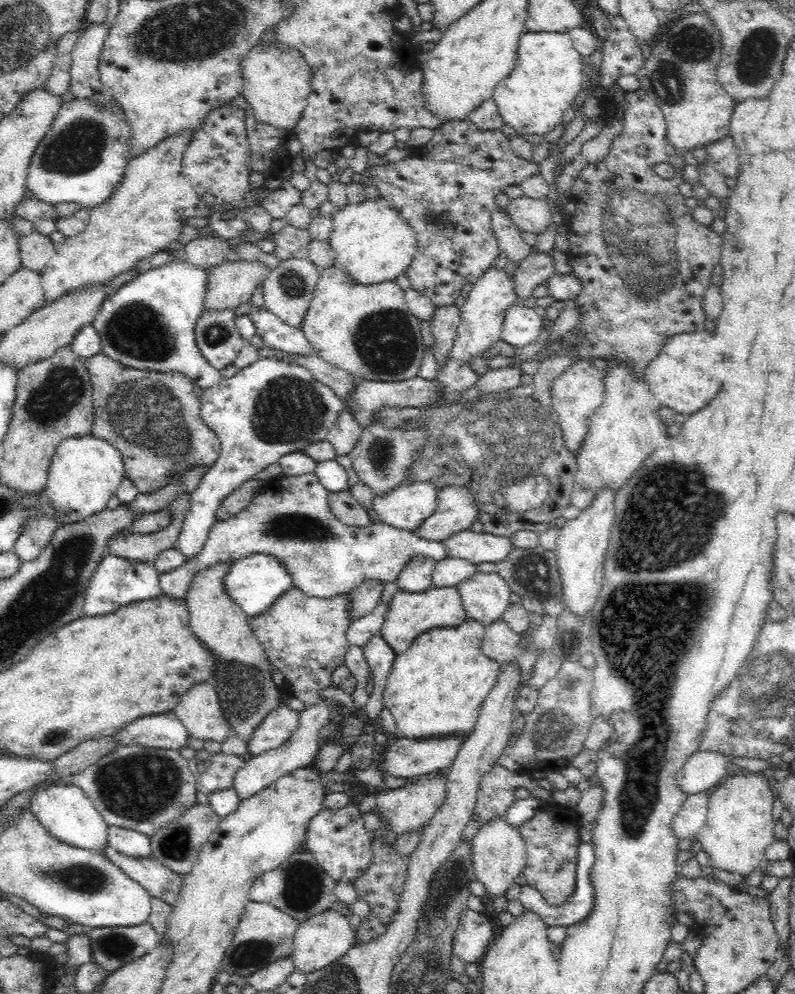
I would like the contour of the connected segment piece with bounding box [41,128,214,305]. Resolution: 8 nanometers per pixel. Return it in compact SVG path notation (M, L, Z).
M196 129L182 130L130 158L116 191L106 202L90 210L86 228L76 236L66 237L41 272L45 305L72 290L104 286L122 272L132 270L139 260L178 241L184 226L187 227L187 218L208 217L214 212L199 199L182 172L184 151Z

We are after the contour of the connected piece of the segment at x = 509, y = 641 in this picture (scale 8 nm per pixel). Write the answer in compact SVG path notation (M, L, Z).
M504 619L496 620L485 627L482 640L482 652L484 655L495 660L501 666L521 660L520 664L513 664L521 672L520 678L532 671L535 667L532 653L524 653L519 646L519 636L505 623Z

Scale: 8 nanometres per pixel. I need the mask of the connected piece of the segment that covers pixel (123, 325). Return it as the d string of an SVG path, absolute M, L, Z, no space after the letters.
M175 259L170 264L158 266L154 270L146 270L122 285L114 295L106 298L91 322L99 336L101 352L125 367L184 373L202 389L219 384L223 376L201 355L194 332L195 322L203 313L209 270L210 268L199 268L184 260Z

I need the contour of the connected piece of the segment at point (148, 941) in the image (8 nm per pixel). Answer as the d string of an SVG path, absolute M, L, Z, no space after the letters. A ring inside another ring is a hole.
M148 921L136 927L88 927L86 935L92 948L91 960L108 973L152 953L162 940Z

